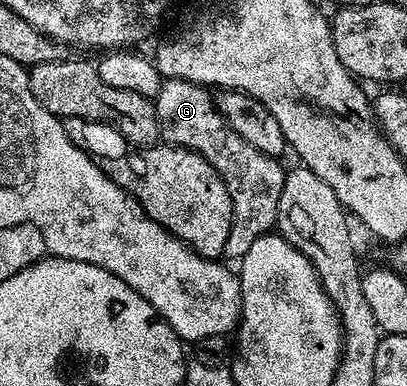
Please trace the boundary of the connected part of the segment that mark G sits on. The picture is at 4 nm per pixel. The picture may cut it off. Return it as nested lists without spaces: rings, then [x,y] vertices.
[[[167,78],[153,103],[161,137],[167,143],[183,146],[204,156],[204,160],[208,160],[208,164],[212,164],[224,180],[234,205],[232,232],[228,232],[224,255],[227,259],[240,260],[244,252],[252,248],[253,241],[275,229],[280,192],[286,179],[286,170],[281,166],[283,163],[245,142],[224,120],[218,111],[215,95],[207,87],[197,86],[188,80]]]

